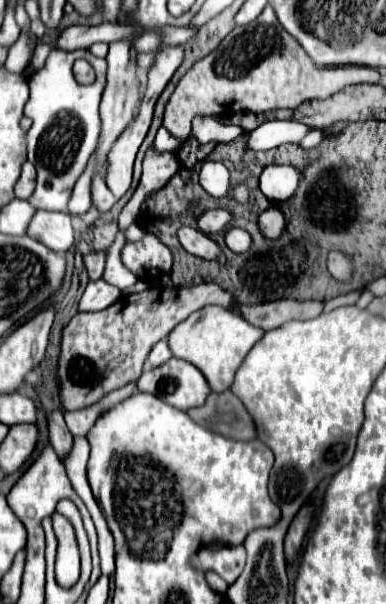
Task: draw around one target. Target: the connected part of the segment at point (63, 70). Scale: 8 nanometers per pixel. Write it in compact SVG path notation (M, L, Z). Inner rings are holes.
M51 49L45 65L31 73L29 89L31 97L25 105L25 115L31 117L33 125L27 131L27 149L29 161L37 169L37 187L35 193L27 199L35 209L45 211L67 211L67 201L73 191L75 181L83 173L87 159L97 147L101 133L99 101L105 87L107 63L105 59L95 57L89 49L61 51ZM77 59L87 59L95 69L95 81L91 85L81 85L73 77L73 63Z

